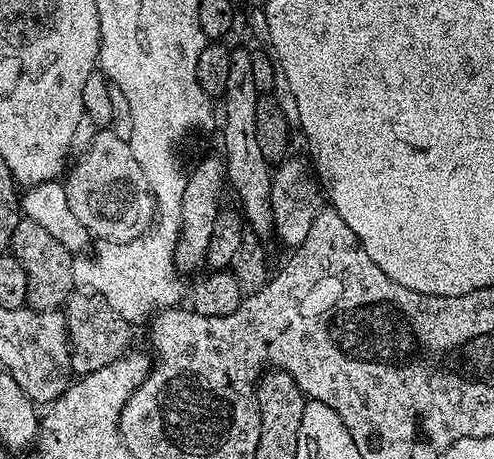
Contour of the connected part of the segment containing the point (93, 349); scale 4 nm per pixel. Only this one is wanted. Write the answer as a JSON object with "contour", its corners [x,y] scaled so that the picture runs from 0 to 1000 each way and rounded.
{"contour":[[[152,634],[138,647],[134,664],[123,673],[136,706],[136,739],[144,747],[144,808],[146,815],[166,817],[186,813],[221,791],[267,758],[265,717],[267,702],[255,699],[219,656],[200,638],[182,634]]]}

